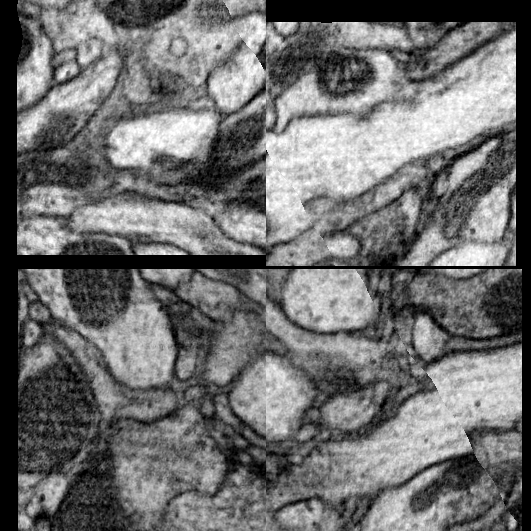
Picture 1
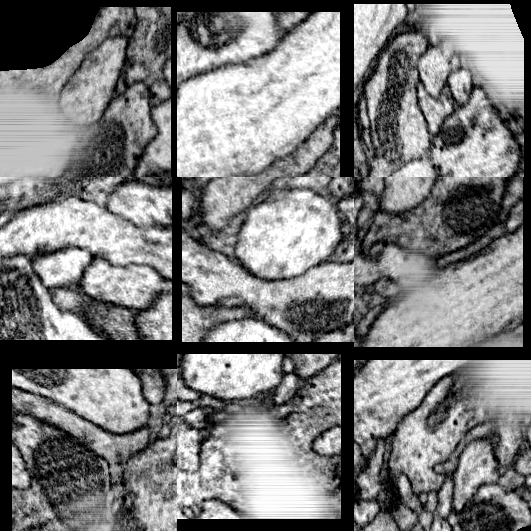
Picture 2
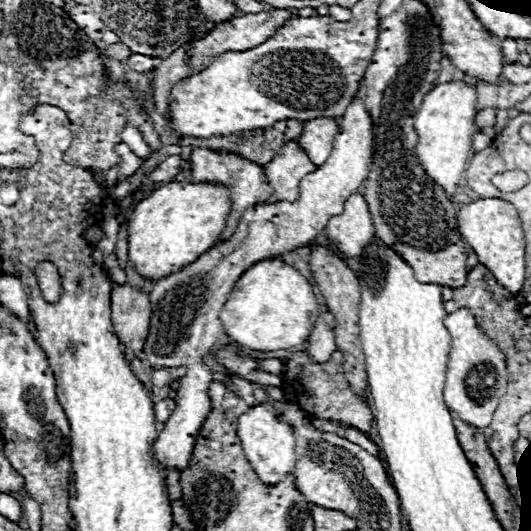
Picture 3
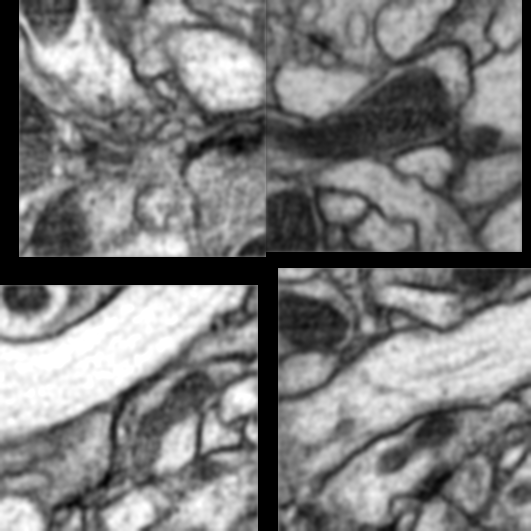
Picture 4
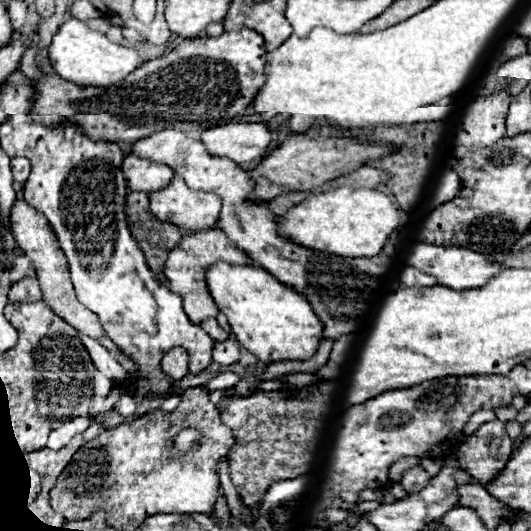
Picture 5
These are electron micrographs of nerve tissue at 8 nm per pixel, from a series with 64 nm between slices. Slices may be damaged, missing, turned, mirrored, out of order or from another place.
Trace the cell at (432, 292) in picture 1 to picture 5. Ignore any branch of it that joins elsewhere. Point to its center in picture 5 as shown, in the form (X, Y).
(503, 185)

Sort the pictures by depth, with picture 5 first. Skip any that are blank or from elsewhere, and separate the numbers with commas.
5, 4, 3, 2, 1

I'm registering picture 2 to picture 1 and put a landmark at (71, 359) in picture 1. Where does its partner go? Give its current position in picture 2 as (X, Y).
(52, 419)

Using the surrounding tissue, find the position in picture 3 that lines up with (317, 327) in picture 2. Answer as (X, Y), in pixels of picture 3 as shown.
(162, 317)

